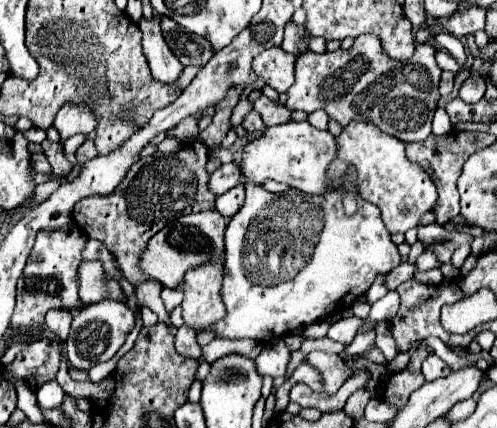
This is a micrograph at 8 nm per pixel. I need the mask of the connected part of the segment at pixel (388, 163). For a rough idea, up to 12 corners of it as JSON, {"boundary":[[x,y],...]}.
{"boundary":[[373,124],[345,126],[341,164],[389,232],[417,228],[437,188],[405,144]]}

